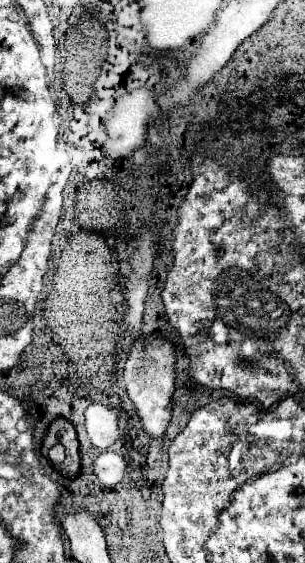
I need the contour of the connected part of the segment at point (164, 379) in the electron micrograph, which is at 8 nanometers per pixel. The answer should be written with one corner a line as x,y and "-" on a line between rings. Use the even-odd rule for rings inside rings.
147,336
145,344
135,344
125,366
125,386
129,400
135,404
137,416
141,418
143,430
149,438
161,440
165,428
171,420
171,396
175,392
175,372
173,372
173,346
159,336

